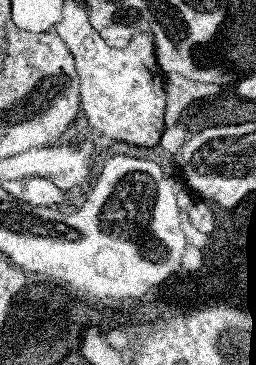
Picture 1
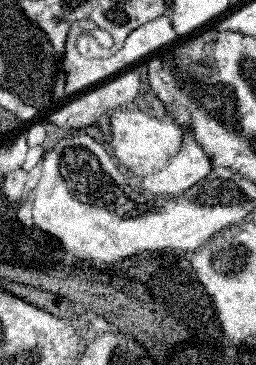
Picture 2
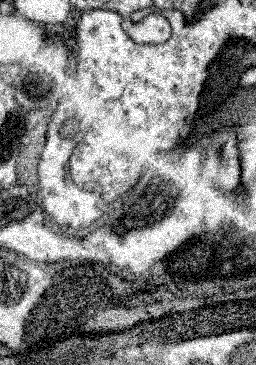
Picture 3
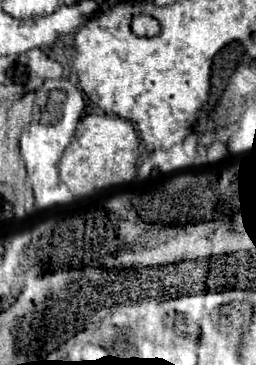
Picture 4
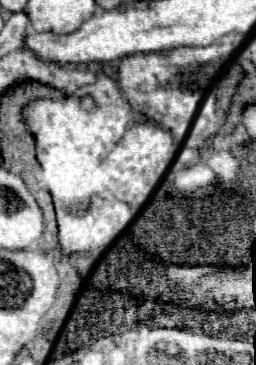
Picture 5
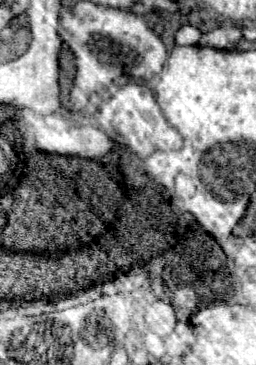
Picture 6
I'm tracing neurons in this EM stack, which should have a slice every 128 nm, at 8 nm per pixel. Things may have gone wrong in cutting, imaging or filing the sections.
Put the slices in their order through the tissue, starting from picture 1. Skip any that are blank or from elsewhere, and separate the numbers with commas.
1, 2, 3, 4, 5, 6

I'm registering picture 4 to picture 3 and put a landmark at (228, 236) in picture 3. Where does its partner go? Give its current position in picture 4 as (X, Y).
(208, 187)

